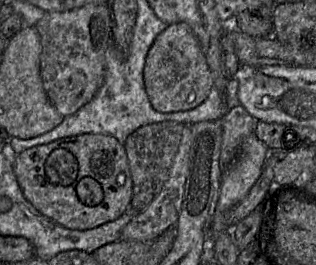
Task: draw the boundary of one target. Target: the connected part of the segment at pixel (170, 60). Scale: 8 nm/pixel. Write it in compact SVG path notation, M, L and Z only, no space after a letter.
M184 22L170 24L156 36L146 55L143 79L152 107L161 113L194 109L208 97L214 85L200 44Z

